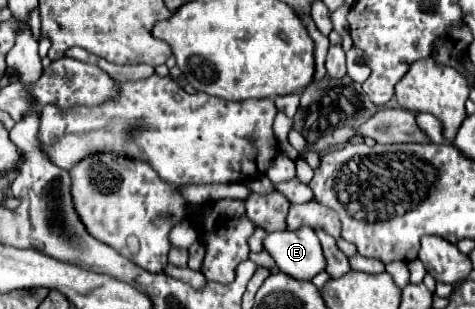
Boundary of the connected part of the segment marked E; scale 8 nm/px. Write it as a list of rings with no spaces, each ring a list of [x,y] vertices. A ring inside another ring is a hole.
[[[308,226],[266,234],[264,250],[274,258],[282,272],[296,280],[312,280],[312,276],[326,266],[320,242]]]

